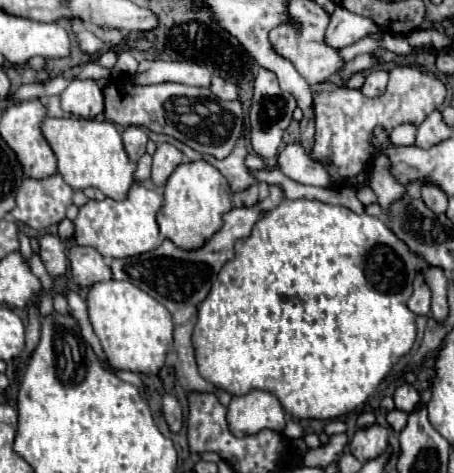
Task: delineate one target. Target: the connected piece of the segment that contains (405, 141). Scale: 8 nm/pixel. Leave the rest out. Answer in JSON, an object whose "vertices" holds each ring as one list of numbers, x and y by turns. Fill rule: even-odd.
{"vertices":[[399,125,391,131,391,141,393,141,393,145,399,145,399,147,413,145,415,143,415,133,417,133,415,125]]}

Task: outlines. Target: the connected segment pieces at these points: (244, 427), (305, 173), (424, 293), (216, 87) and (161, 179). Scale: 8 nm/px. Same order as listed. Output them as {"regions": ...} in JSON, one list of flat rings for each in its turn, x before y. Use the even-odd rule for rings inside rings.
{"regions":[[[249,391,247,395,233,397,227,411,229,429,233,435,253,435,261,429,283,431,285,411,275,395,269,391]],[[287,143,285,149,277,157,279,169,293,181,301,185,315,185,315,187,329,187,327,171,309,159,301,143]],[[419,273,415,279,415,291,407,301,407,307,415,313,415,315,429,315,431,311,431,291,423,281,423,275]],[[215,77,213,83,211,83,211,91,223,99,223,101,233,101,233,99,239,99,239,87,235,83,229,83,221,77]],[[169,143,157,145,157,151,153,155,153,175,151,175,153,183,163,187,167,183,169,175,175,171,175,167,181,163,183,163,183,153,177,147,173,147]]]}

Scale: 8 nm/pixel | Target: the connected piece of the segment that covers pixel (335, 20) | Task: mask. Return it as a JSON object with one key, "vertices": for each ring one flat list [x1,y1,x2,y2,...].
{"vertices":[[337,7,335,13,331,15,331,23,327,27,325,41,333,49,343,49,373,31,379,31,379,27,371,19,355,15,343,7]]}

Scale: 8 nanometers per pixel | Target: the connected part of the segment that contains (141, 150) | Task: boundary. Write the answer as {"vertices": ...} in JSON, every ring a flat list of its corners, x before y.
{"vertices":[[127,127,123,131,123,147,127,149,127,157,131,161,139,161,145,155,147,145,147,133,141,127]]}

